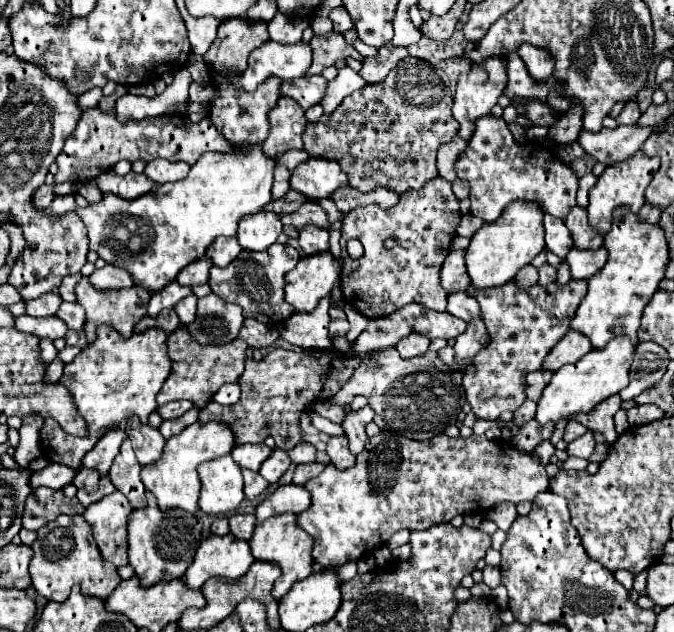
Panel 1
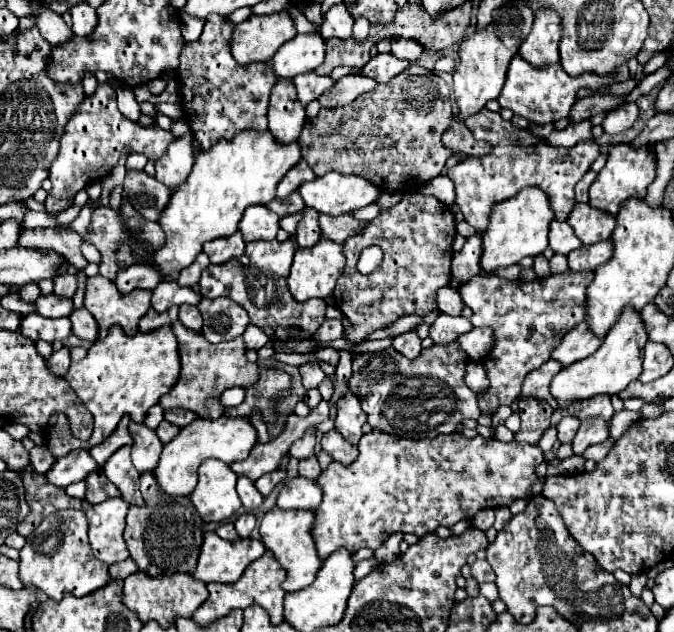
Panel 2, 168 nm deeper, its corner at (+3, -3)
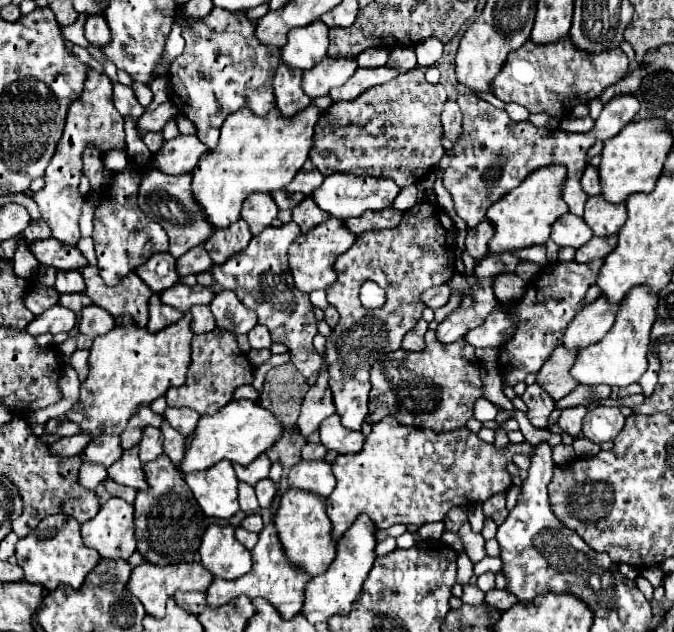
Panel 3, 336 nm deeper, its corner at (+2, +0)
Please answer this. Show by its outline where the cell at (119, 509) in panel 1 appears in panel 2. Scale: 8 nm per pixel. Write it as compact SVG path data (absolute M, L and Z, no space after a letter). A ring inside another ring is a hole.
M117 497L91 505L85 515L89 521L89 543L99 561L113 565L129 557L129 551L123 541L125 515L129 505Z

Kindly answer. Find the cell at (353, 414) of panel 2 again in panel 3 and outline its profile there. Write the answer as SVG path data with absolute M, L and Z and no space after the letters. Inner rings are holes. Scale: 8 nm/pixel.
M418 202L404 212L398 228L360 234L352 248L336 260L334 270L338 278L326 288L326 298L338 310L340 320L326 340L324 362L328 366L328 386L342 426L360 430L364 416L368 414L372 364L384 354L398 350L404 334L422 318L426 306L422 304L420 294L436 284L446 284L454 276L454 240L456 226L450 216L436 204ZM366 280L376 282L386 292L386 302L378 310L368 310L360 304L358 292Z

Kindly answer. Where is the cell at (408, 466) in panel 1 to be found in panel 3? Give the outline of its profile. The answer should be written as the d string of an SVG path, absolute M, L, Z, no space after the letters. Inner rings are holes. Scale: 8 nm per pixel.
M382 418L372 426L372 432L366 438L362 452L338 456L334 462L336 488L328 496L328 516L332 520L332 536L340 540L340 536L354 524L358 514L368 514L378 530L390 528L392 524L414 524L422 526L426 522L444 520L452 506L472 506L476 502L484 502L494 494L506 492L512 482L506 466L512 462L514 454L534 454L534 446L522 442L514 446L506 446L504 450L496 450L494 444L482 442L468 428L458 428L452 432L436 434L434 430L418 430L412 426L402 426L396 418Z

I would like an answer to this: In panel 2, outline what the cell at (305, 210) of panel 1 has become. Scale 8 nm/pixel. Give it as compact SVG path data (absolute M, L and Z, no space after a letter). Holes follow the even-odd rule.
M319 213L319 229L325 239L331 239L335 243L343 243L347 237L359 233L365 227L363 221L357 221L349 215L341 217L329 217L327 213Z

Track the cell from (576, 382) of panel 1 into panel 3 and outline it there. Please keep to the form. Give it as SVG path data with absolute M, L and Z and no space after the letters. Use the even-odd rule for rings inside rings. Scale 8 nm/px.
M636 286L634 290L630 290L630 294L626 294L626 298L620 304L616 322L610 328L610 332L594 346L578 352L576 364L570 370L572 376L580 384L588 386L608 384L624 388L628 384L638 382L638 378L648 368L647 355L652 324L656 318L656 306L658 306L658 294L650 294L650 286Z

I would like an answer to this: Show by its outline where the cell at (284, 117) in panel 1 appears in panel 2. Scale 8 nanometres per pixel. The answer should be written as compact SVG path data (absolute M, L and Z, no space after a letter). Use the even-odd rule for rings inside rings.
M279 79L269 101L269 131L277 143L295 143L305 125L305 107L295 97L293 81Z

